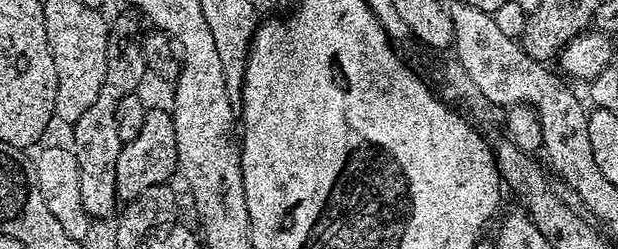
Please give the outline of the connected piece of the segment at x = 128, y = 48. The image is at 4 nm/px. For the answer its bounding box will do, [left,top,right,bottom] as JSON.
[72,16,148,217]

